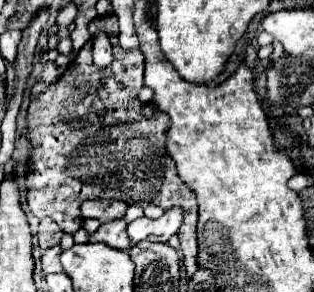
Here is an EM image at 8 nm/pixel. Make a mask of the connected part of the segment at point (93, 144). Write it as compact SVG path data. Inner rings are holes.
M86 45L74 61L68 65L66 73L56 83L38 83L32 87L30 107L28 107L28 131L30 141L30 159L26 175L26 199L30 213L36 217L52 217L64 233L76 233L82 227L80 205L86 199L116 199L126 205L134 203L154 203L164 211L170 207L180 207L184 211L184 221L178 231L182 263L188 275L194 275L196 265L196 223L198 223L198 203L196 195L182 183L176 173L176 165L166 151L166 131L170 129L170 119L166 113L158 111L152 103L142 103L138 91L144 85L144 55L136 49L134 61L114 61L106 69L98 69L90 57L90 45ZM116 173L126 175L128 183L110 183L110 177Z

